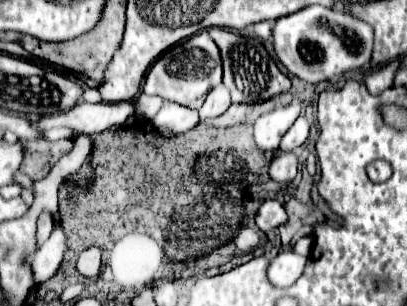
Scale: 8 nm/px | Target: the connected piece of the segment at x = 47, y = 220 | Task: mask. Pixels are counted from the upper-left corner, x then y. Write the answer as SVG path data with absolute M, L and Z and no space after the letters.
M49 212L42 213L37 221L37 245L41 247L42 244L49 238L54 229L54 222L52 214Z

